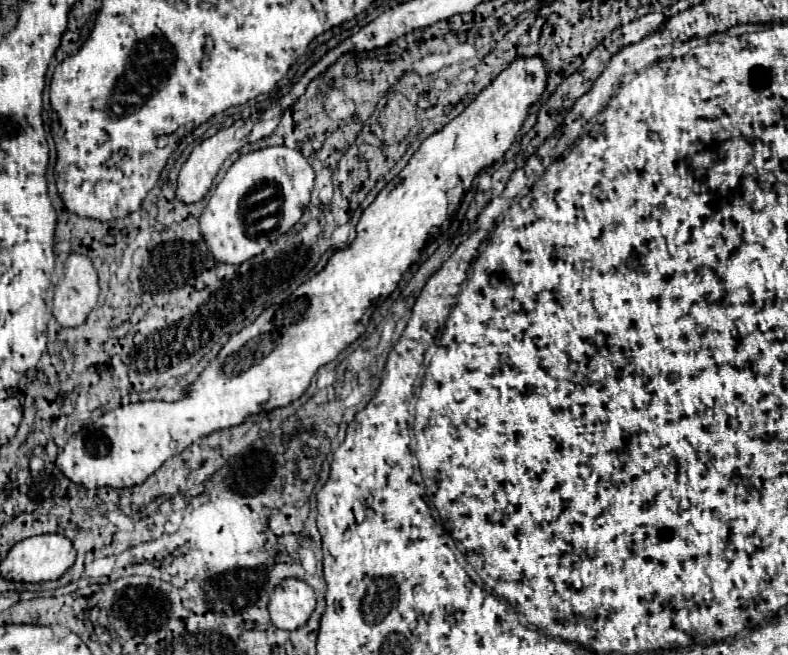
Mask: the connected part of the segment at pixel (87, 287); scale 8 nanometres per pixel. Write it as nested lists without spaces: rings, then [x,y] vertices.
[[[71,253],[61,281],[55,285],[53,315],[63,327],[79,327],[97,305],[97,271],[89,257]]]

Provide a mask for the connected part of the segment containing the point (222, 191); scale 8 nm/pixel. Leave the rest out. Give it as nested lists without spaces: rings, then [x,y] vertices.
[[[272,146],[251,151],[247,155],[241,155],[225,173],[225,177],[215,187],[213,195],[207,201],[207,207],[201,215],[201,233],[209,247],[209,251],[215,255],[215,259],[231,265],[241,265],[243,261],[263,253],[269,243],[281,235],[285,235],[303,215],[305,207],[309,205],[311,189],[315,181],[315,171],[309,165],[309,161],[303,157],[299,149],[289,147]]]

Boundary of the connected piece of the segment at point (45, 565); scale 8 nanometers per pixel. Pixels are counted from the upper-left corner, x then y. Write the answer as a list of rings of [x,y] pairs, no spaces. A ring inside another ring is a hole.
[[[57,533],[35,535],[13,545],[9,555],[1,561],[1,575],[9,581],[27,581],[27,583],[59,579],[75,563],[75,555],[77,553],[75,553],[73,543],[63,535],[57,535]]]

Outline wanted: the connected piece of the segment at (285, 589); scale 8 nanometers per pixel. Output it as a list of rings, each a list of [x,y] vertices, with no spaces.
[[[283,579],[269,601],[271,621],[277,629],[295,631],[303,627],[315,611],[315,591],[301,579]]]

